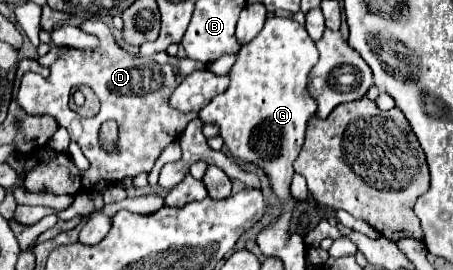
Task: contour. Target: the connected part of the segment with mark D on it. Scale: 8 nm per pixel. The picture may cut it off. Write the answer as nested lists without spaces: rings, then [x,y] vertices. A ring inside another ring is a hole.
[[[83,21],[79,29],[89,35],[95,35],[99,39],[99,47],[97,49],[77,49],[77,47],[61,49],[59,59],[49,65],[49,71],[51,71],[49,79],[43,79],[37,73],[23,75],[17,99],[27,113],[33,113],[33,115],[51,113],[61,127],[69,129],[71,139],[79,143],[91,167],[79,175],[79,185],[77,185],[77,175],[73,175],[73,171],[63,171],[63,167],[59,167],[59,163],[51,159],[41,161],[37,167],[25,173],[23,187],[29,193],[73,195],[75,191],[77,193],[93,191],[93,187],[101,181],[119,183],[125,177],[149,173],[157,157],[161,155],[161,151],[169,143],[177,141],[177,137],[185,131],[187,123],[197,117],[197,113],[181,113],[177,109],[171,109],[167,101],[183,77],[187,77],[197,69],[205,69],[207,65],[193,59],[169,57],[167,53],[155,53],[151,57],[131,55],[121,47],[117,47],[109,27],[101,21]],[[79,85],[89,85],[99,97],[101,113],[97,117],[85,119],[71,109],[71,89]],[[107,119],[115,119],[119,125],[117,147],[111,153],[105,151],[99,141],[99,125]]]

